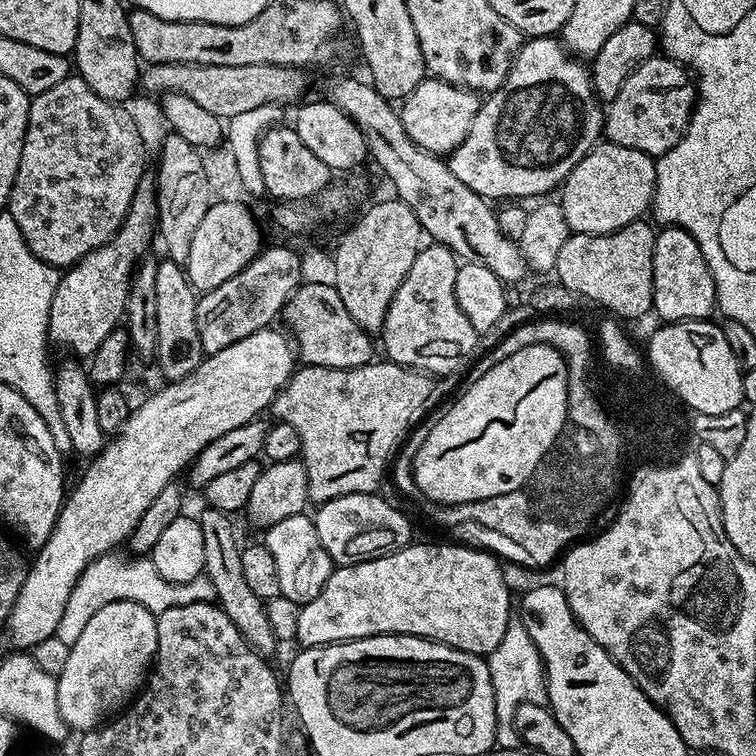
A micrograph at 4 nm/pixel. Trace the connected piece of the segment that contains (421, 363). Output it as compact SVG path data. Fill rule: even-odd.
M425 243L418 258L414 258L414 266L410 266L410 274L402 278L402 286L398 286L390 310L386 310L382 337L388 343L387 359L391 363L441 378L454 371L475 350L478 333L458 306L454 278L458 278L456 253L445 244Z

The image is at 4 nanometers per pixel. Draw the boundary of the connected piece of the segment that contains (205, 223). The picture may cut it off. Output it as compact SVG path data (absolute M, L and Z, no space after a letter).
M217 199L210 210L206 210L206 218L202 218L194 242L190 242L190 258L186 265L188 280L197 293L209 292L234 278L234 274L241 272L261 251L260 228L251 210L236 200Z

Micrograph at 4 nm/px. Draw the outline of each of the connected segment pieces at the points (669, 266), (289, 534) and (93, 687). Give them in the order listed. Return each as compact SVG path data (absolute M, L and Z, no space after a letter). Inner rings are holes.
M664 226L654 242L654 290L652 307L664 322L706 320L717 307L716 287L710 266L694 238L686 230Z
M301 514L294 518L282 518L272 528L263 533L262 543L274 554L274 563L278 565L278 586L280 596L299 606L314 602L322 594L322 586L330 578L334 565L330 554L318 542L316 522L311 515Z
M123 600L102 606L86 622L78 642L71 644L66 668L57 679L58 710L72 730L83 734L101 727L141 691L156 658L156 617L157 613L146 610L146 606Z

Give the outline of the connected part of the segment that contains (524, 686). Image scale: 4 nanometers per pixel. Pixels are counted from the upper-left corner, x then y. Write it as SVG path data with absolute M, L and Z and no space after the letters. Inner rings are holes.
M518 622L509 623L502 642L487 656L490 682L494 686L496 703L496 744L504 748L521 747L518 730L514 730L512 719L514 710L526 702L548 703L548 686L544 678L544 659L538 654L538 648Z

